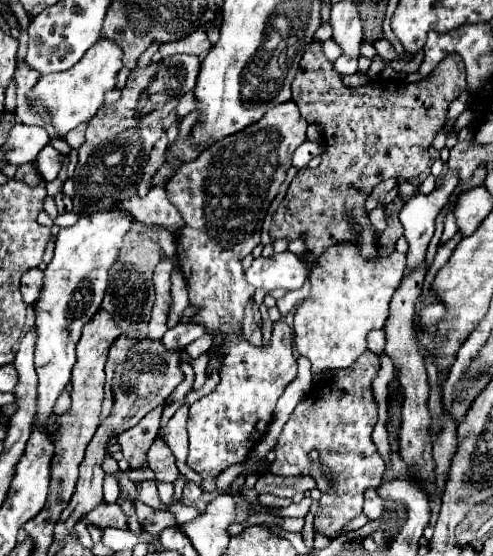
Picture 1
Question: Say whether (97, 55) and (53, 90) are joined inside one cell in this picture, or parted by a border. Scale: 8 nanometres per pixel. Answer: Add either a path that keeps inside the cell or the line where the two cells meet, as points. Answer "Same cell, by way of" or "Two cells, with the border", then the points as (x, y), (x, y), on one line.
Same cell, by way of (77, 76)

